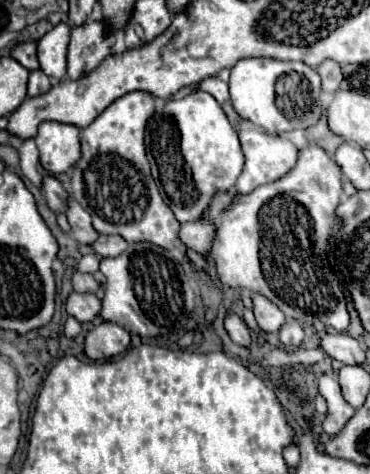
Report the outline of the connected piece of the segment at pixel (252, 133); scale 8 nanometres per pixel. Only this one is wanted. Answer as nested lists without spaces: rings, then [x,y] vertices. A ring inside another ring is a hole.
[[[239,128],[239,140],[241,140],[243,154],[245,154],[245,166],[243,166],[243,174],[237,180],[235,192],[233,192],[235,198],[239,198],[247,192],[253,192],[261,184],[279,180],[281,176],[285,176],[295,166],[297,148],[279,136],[267,134],[267,132],[257,130],[257,128]]]

